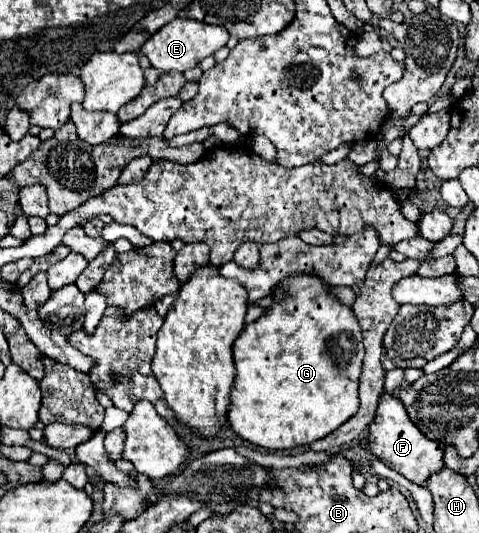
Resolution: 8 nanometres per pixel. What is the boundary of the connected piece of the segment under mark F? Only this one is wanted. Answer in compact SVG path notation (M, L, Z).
M383 395L379 399L377 415L369 425L369 447L371 453L375 453L389 469L397 471L399 475L403 475L415 485L427 485L429 477L433 473L439 473L445 465L443 463L445 445L439 445L423 437L423 433L419 433L419 429L409 421L403 403L395 395Z

